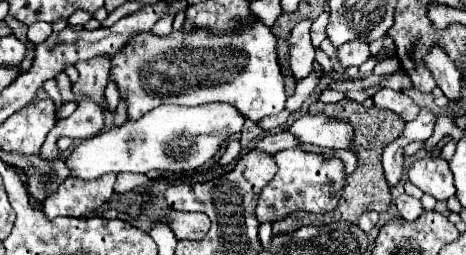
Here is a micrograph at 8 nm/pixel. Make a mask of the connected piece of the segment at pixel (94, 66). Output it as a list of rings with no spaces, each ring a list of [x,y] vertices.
[[[101,55],[89,61],[77,61],[79,79],[71,85],[71,91],[75,95],[75,103],[81,101],[81,97],[89,97],[97,105],[103,103],[105,87],[109,81],[109,57]]]

